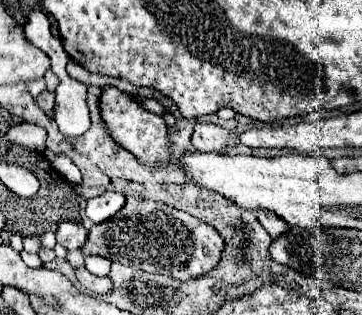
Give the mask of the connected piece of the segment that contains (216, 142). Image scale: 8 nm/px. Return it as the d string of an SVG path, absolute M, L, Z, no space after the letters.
M198 123L192 133L192 145L198 151L222 151L230 133L214 123Z

